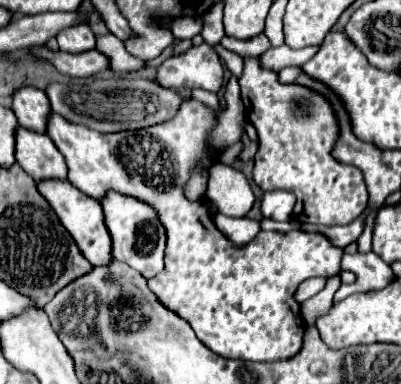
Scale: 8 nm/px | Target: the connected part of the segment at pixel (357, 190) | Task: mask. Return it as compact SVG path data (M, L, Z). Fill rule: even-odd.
M244 58L244 74L240 76L240 90L246 104L248 120L256 126L258 132L258 152L254 158L252 180L264 190L292 190L298 194L298 210L296 218L300 222L310 224L350 224L356 220L368 206L368 190L364 184L364 176L356 166L340 164L332 158L332 146L338 138L338 124L332 112L332 106L320 94L296 86L296 84L280 84L276 72L262 70L258 58Z

